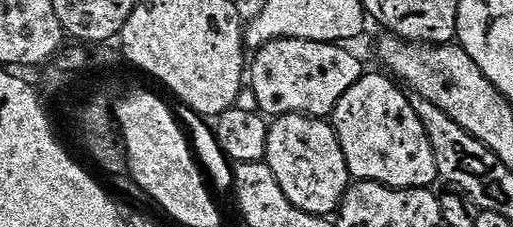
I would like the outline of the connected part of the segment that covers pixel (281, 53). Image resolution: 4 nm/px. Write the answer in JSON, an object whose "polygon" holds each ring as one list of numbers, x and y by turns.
{"polygon":[[272,38,269,41,257,54,256,61,250,64,250,88,252,84,252,96,261,108,259,111,268,118,304,114,304,111,330,111,339,102,340,92,336,88,323,88,316,84,312,75,316,71,326,71,328,64,339,62,339,54,332,49,335,47,328,42,303,38]]}

